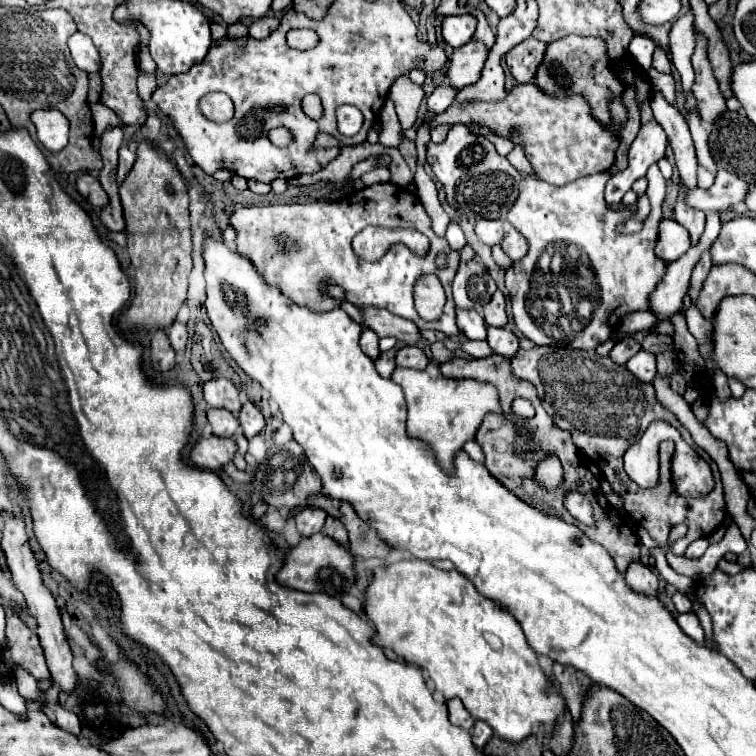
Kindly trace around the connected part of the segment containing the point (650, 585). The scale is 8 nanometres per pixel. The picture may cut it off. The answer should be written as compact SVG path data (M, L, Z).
M642 561L630 563L628 571L624 573L624 577L626 577L626 583L634 591L640 591L644 595L656 595L658 593L658 577L652 571L652 567L644 565Z

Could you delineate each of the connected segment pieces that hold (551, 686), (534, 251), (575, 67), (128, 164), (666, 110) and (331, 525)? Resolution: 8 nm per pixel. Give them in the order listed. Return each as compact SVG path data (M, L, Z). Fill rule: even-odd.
M412 559L390 563L382 569L374 569L374 579L366 589L366 617L376 629L376 645L392 649L408 663L424 667L430 679L436 683L436 691L446 699L458 697L474 719L486 721L502 739L520 743L534 733L538 725L554 731L556 723L566 711L560 685L552 681L538 665L536 651L528 645L520 623L508 613L508 609L480 595L470 579L460 571L442 571L428 561Z
M652 165L648 169L647 190L652 211L642 231L620 237L616 233L616 225L630 217L634 209L616 211L606 205L604 187L610 177L612 173L602 171L568 183L566 187L556 187L536 177L528 177L524 179L516 203L508 211L508 223L526 237L530 249L520 261L512 263L512 267L506 271L506 289L512 299L512 315L516 327L522 331L526 339L534 341L536 345L596 349L600 343L612 337L614 329L618 327L624 315L632 311L650 311L650 295L666 271L666 261L662 261L654 253L658 239L658 223L662 219L662 201L666 195L666 179L662 177L658 165Z
M568 35L548 45L546 57L536 73L534 83L542 87L544 91L548 91L548 95L554 95L554 97L584 95L592 107L594 117L604 125L612 121L608 103L612 101L612 97L620 95L624 87L610 69L610 59L608 59L608 49L606 49L604 39L580 37L580 35Z
M122 145L120 147L120 163L118 163L118 181L122 183L126 179L126 175L130 173L132 165L134 165L134 159L136 159L136 151L134 147L130 145Z
M652 91L650 105L654 111L654 119L658 125L664 129L670 147L674 151L676 167L680 171L680 177L686 185L696 185L696 153L694 153L694 143L690 137L690 129L682 113L670 105L660 91Z
M328 517L326 523L324 523L324 529L322 529L328 537L336 539L340 545L348 545L348 533L346 533L346 527L342 525L340 519L336 517Z

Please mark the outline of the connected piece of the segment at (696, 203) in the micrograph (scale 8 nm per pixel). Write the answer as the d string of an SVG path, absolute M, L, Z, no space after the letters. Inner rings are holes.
M718 171L712 187L690 191L686 203L702 211L730 211L734 205L746 199L748 191L750 185L746 181L728 171Z

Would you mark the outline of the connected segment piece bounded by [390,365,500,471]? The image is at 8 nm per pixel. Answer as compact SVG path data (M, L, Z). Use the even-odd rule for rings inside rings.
M428 365L424 371L396 367L390 377L402 387L406 397L408 433L432 445L440 465L446 471L452 471L454 453L462 449L466 441L476 437L484 415L500 413L496 387L492 387L490 383L480 383L476 379L444 379L440 375L440 369L434 365Z

